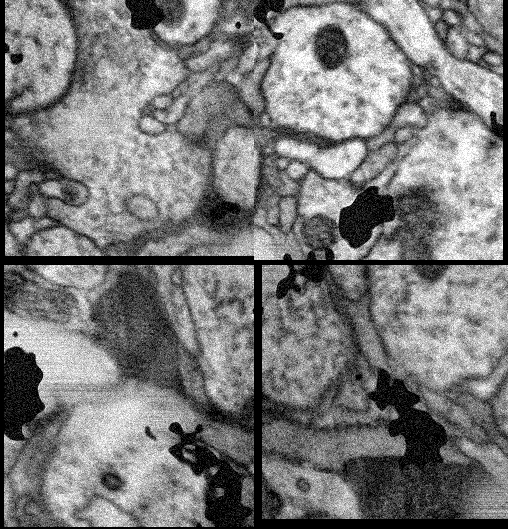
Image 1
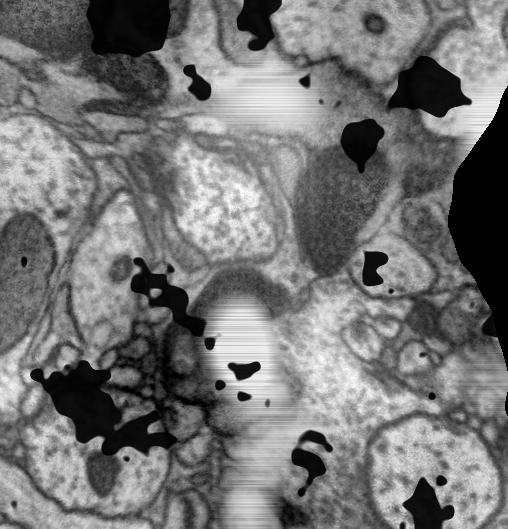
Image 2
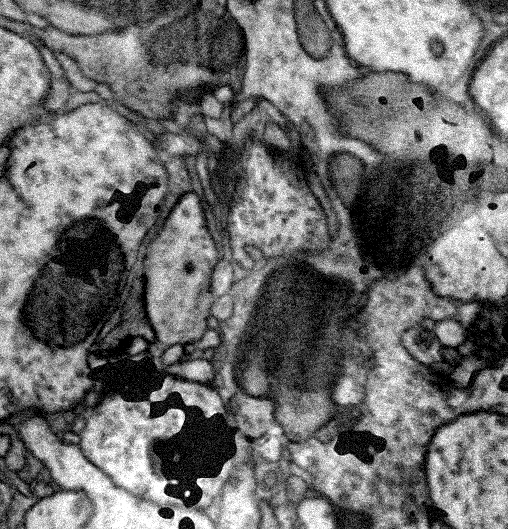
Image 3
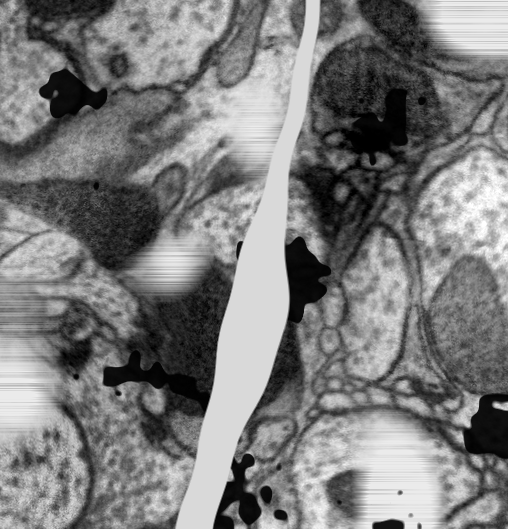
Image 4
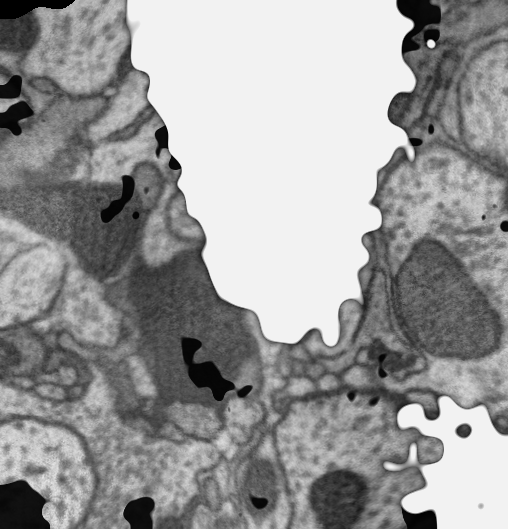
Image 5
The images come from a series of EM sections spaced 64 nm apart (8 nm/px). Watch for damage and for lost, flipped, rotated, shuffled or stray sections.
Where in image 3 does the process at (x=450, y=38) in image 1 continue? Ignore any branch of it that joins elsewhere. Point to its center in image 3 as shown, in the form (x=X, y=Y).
(x=15, y=459)

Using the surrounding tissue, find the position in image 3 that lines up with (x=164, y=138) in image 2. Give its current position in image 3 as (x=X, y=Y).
(x=230, y=123)

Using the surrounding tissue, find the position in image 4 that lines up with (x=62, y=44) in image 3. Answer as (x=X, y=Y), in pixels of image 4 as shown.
(x=494, y=91)

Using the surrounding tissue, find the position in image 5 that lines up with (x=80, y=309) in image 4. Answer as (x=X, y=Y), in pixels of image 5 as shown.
(x=71, y=341)

